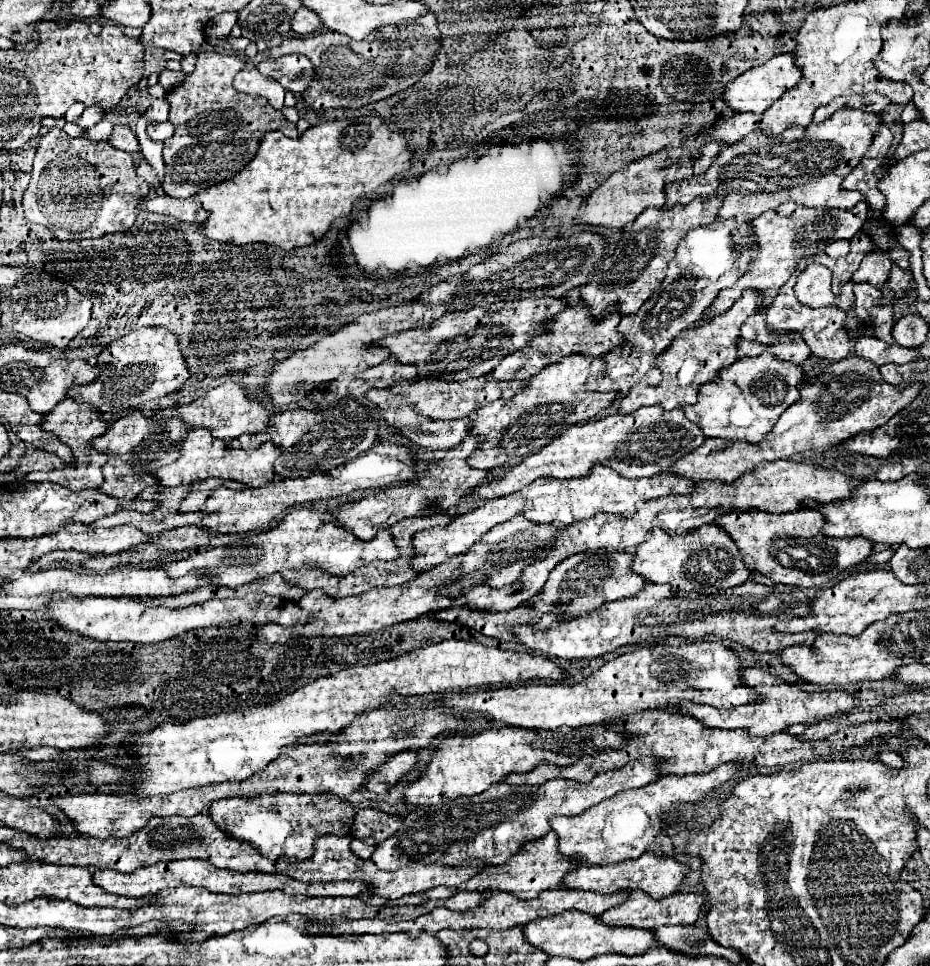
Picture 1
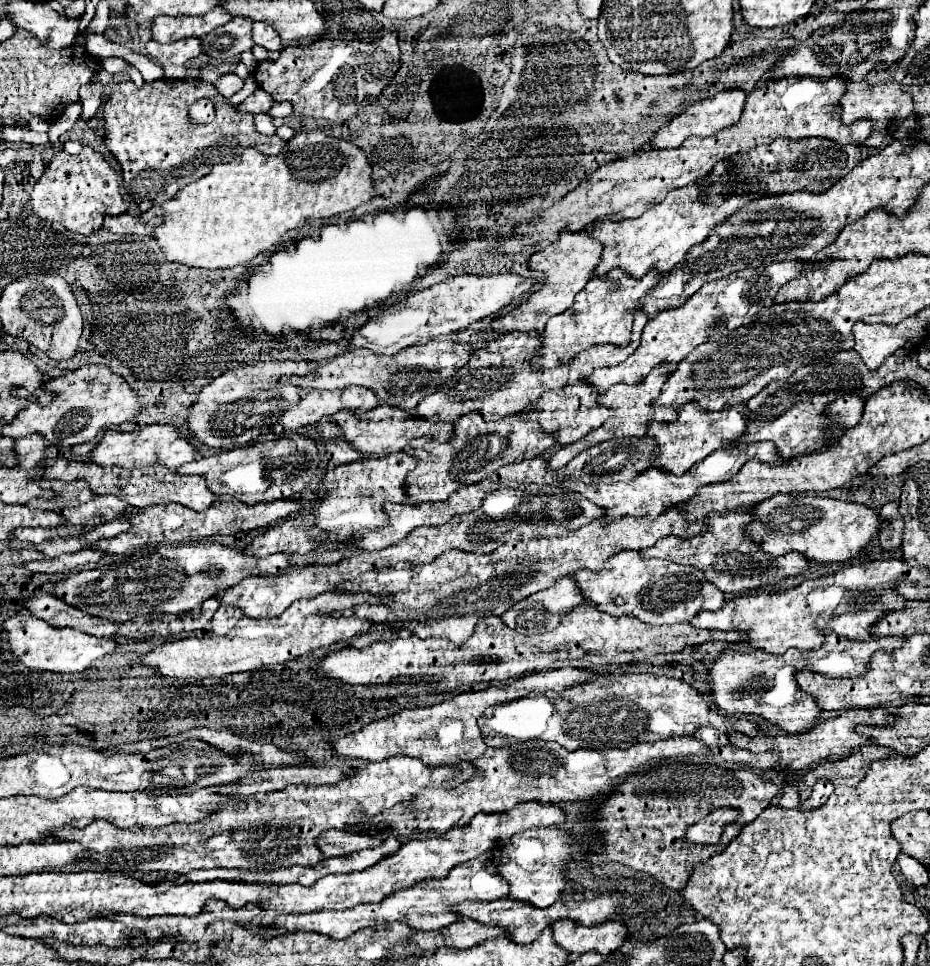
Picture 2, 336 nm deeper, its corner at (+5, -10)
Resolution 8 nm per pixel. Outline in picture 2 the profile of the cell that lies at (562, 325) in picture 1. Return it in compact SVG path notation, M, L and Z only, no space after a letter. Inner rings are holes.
M509 333L509 335L503 335L501 339L495 339L495 341L487 343L481 349L475 349L471 353L469 363L465 367L461 367L453 377L445 379L445 385L441 389L437 389L435 393L425 395L419 401L419 407L415 407L415 411L411 411L411 417L421 417L421 419L427 419L431 423L437 423L437 421L455 423L461 415L467 415L467 413L473 413L473 411L481 413L481 417L485 421L497 421L497 419L503 419L503 417L519 413L527 405L535 403L543 393L547 393L551 389L559 389L559 387L569 383L569 367L567 365L561 365L561 367L549 369L549 371L533 371L531 369L529 359L535 355L537 347L541 347L541 335Z

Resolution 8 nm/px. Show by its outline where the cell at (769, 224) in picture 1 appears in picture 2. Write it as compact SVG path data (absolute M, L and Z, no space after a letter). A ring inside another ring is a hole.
M771 263L765 267L747 267L747 271L729 275L729 279L707 283L683 307L661 311L661 315L649 319L641 335L641 345L633 351L633 355L627 357L625 363L617 367L597 369L589 377L585 377L585 381L591 383L597 393L605 393L615 383L641 383L651 373L651 369L659 367L661 363L667 363L669 373L673 373L677 369L677 363L687 357L697 345L705 341L719 341L727 337L729 331L741 325L749 325L765 305L773 305L773 295L783 283L793 279L793 275L801 271L801 267L803 263Z

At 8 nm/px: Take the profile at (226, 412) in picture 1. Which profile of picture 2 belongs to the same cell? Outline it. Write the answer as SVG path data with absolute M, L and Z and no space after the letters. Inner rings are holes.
M147 425L143 429L131 431L131 433L121 433L121 431L107 431L101 439L101 443L91 451L89 463L97 463L101 467L125 467L125 469L135 469L143 465L163 465L169 469L177 469L179 465L185 465L193 459L197 459L195 447L183 439L175 427L171 425Z

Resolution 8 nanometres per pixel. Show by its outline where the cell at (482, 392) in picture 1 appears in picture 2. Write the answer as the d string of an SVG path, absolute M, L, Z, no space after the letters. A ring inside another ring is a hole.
M399 411L399 417L385 419L385 421L359 421L359 417L355 413L335 413L333 417L329 417L329 421L337 423L343 429L345 439L353 445L353 449L361 457L369 457L369 459L379 459L379 457L387 457L391 453L403 451L403 447L413 437L423 437L423 435L441 437L441 439L451 437L449 427L439 427L445 423L425 423L425 419L409 419L409 413L405 413L405 411Z

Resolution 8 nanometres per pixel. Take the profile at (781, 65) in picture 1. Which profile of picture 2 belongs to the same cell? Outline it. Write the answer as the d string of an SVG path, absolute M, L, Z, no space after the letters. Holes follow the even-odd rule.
M741 89L723 91L705 101L697 101L691 107L687 107L683 113L675 115L665 127L661 127L655 133L655 137L651 139L649 149L677 149L689 135L701 135L701 137L715 135L717 131L721 131L721 127L729 127L729 125L737 123L737 119L741 117L741 111L743 111L743 103L745 103L745 93Z

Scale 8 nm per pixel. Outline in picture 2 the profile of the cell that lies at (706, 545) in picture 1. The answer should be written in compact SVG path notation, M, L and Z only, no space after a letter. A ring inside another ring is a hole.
M621 551L605 561L603 571L593 573L581 569L573 579L581 589L581 595L595 603L599 611L613 617L633 615L649 625L689 621L697 611L715 611L725 603L725 595L711 583L705 583L705 577L695 567L675 565L663 559L641 559L639 551Z

